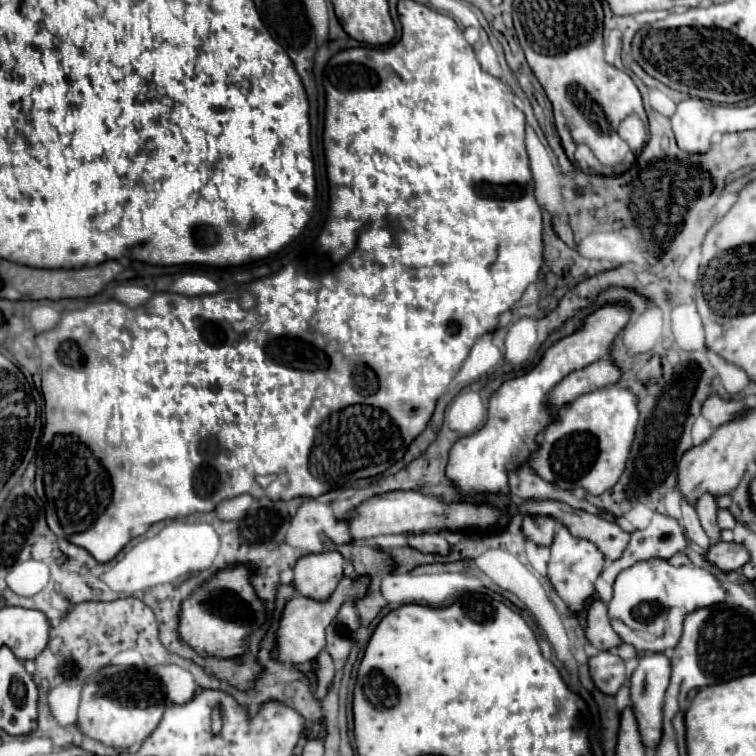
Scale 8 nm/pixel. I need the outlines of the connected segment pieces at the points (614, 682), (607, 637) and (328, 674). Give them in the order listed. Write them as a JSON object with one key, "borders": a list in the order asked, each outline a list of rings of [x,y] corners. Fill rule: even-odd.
{"borders":[[[[601,652],[589,658],[591,678],[595,686],[609,696],[615,696],[625,682],[625,662],[615,652]]],[[[595,600],[587,610],[585,634],[597,650],[615,650],[621,644],[621,638],[609,624],[607,606],[601,600]]],[[[323,650],[323,652],[317,656],[317,664],[319,664],[319,668],[317,668],[317,690],[315,690],[315,698],[317,698],[317,700],[323,700],[325,694],[327,694],[327,686],[329,686],[329,682],[331,682],[333,676],[335,676],[335,662],[333,662],[333,658]]]]}

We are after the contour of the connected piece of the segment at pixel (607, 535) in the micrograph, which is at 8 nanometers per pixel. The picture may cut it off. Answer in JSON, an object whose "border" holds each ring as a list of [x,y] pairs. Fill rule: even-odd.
{"border":[[[525,500],[525,502],[519,502],[515,506],[515,512],[519,514],[529,514],[529,516],[551,516],[555,520],[559,520],[563,526],[567,526],[567,530],[577,536],[577,538],[585,538],[589,542],[593,542],[607,560],[617,560],[621,558],[625,546],[629,544],[629,534],[625,530],[621,530],[617,524],[611,524],[599,516],[593,516],[585,510],[577,510],[577,508],[571,508],[569,504],[565,502],[559,502],[559,500]]]}

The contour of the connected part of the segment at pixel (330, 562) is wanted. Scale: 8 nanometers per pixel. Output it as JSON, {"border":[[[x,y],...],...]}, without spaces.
{"border":[[[339,552],[307,554],[295,564],[293,586],[313,600],[327,600],[343,578],[343,556]]]}

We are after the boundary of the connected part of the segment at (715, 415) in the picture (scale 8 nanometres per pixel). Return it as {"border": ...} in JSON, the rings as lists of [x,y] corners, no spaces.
{"border":[[[709,396],[709,400],[705,400],[703,404],[703,416],[713,422],[713,424],[723,424],[727,420],[733,420],[733,416],[737,416],[737,412],[741,412],[741,408],[749,408],[745,402],[737,402],[737,400],[721,400],[719,396]]]}

